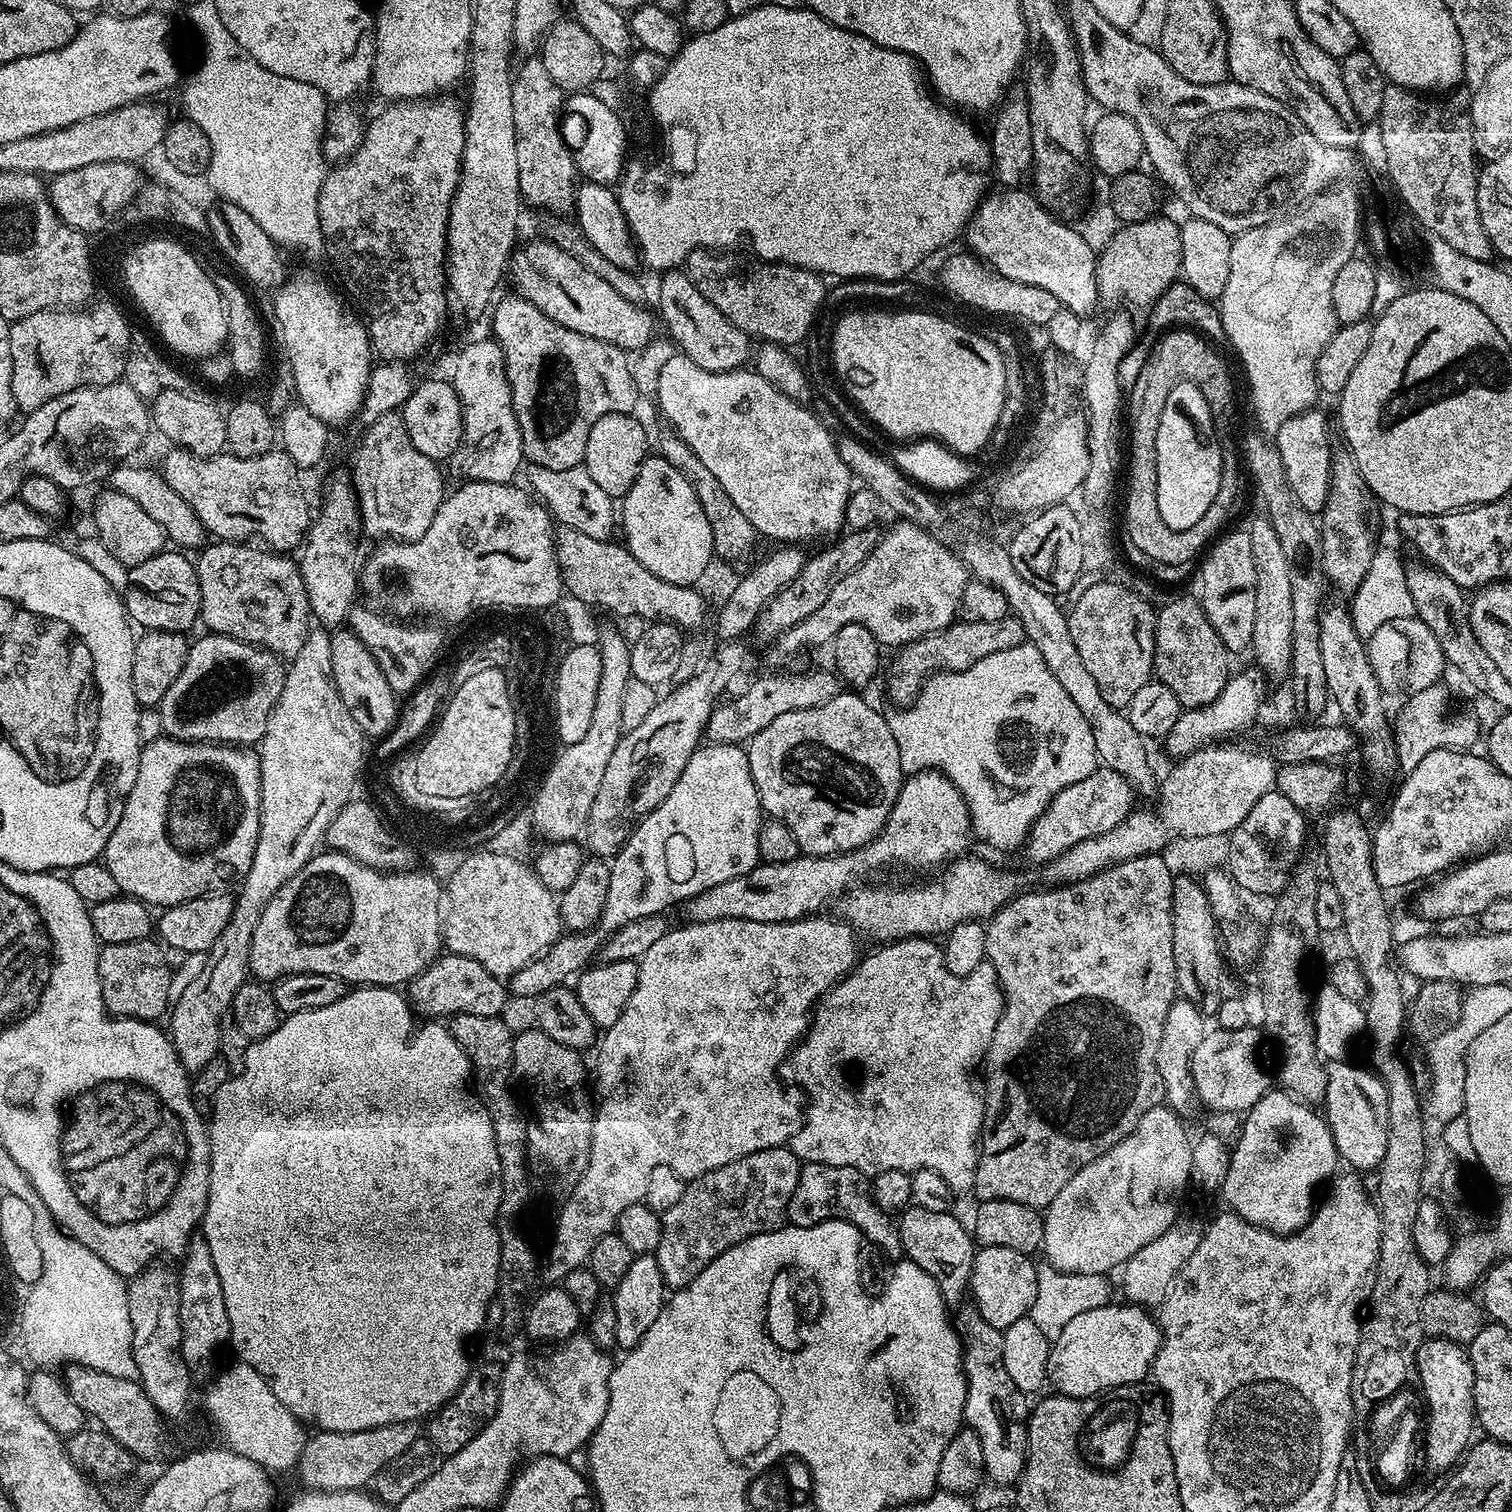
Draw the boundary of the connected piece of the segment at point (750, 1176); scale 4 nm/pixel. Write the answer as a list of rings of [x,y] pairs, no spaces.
[[[791,1147],[758,1150],[754,1154],[746,1154],[746,1158],[738,1158],[734,1162],[726,1162],[726,1166],[718,1166],[718,1170],[710,1170],[697,1180],[685,1183],[682,1198],[670,1206],[670,1210],[662,1213],[662,1242],[658,1242],[654,1253],[658,1266],[664,1275],[665,1285],[675,1290],[685,1288],[718,1254],[738,1246],[751,1236],[763,1232],[773,1232],[785,1227],[788,1219],[788,1203],[794,1194],[794,1186],[798,1186],[802,1161],[793,1153]]]

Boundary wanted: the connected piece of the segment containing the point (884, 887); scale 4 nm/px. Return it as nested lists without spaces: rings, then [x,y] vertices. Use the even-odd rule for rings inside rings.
[[[965,854],[951,861],[950,867],[944,871],[948,870],[949,872],[942,873],[937,880],[932,880],[929,884],[912,884],[909,888],[891,888],[888,884],[876,884],[873,888],[853,887],[842,900],[843,919],[861,937],[869,936],[872,940],[880,940],[876,942],[936,938],[939,937],[939,932],[947,934],[965,920],[987,921],[1003,904],[1013,900],[1020,888],[1016,875],[1010,872],[999,872],[984,860],[975,860],[971,854]]]

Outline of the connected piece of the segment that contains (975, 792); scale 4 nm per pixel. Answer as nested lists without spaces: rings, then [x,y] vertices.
[[[1025,642],[1014,646],[1010,650],[998,650],[997,653],[984,654],[981,657],[981,660],[973,659],[969,668],[960,672],[940,671],[929,676],[921,686],[915,700],[911,704],[896,710],[893,716],[889,715],[887,722],[894,734],[894,742],[898,742],[900,764],[904,767],[905,773],[911,774],[925,770],[944,773],[944,776],[950,778],[950,782],[954,782],[954,786],[964,796],[964,801],[968,807],[968,817],[972,819],[972,832],[975,835],[980,835],[992,848],[1017,847],[1016,849],[1019,849],[1025,843],[1028,832],[1034,826],[1035,820],[1050,806],[1050,802],[1055,795],[1066,789],[1066,787],[1081,782],[1082,778],[1086,778],[1087,775],[1097,769],[1096,746],[1098,737],[1092,733],[1091,722],[1093,721],[1078,710],[1073,699],[1066,694],[1058,679],[1047,669],[1046,663],[1042,660],[1039,647],[1035,643]]]

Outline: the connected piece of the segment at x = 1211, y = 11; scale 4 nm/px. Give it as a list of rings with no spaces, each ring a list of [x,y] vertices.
[[[1215,7],[1170,9],[1160,24],[1158,51],[1179,76],[1189,77],[1196,84],[1222,84],[1229,79],[1228,37]]]

